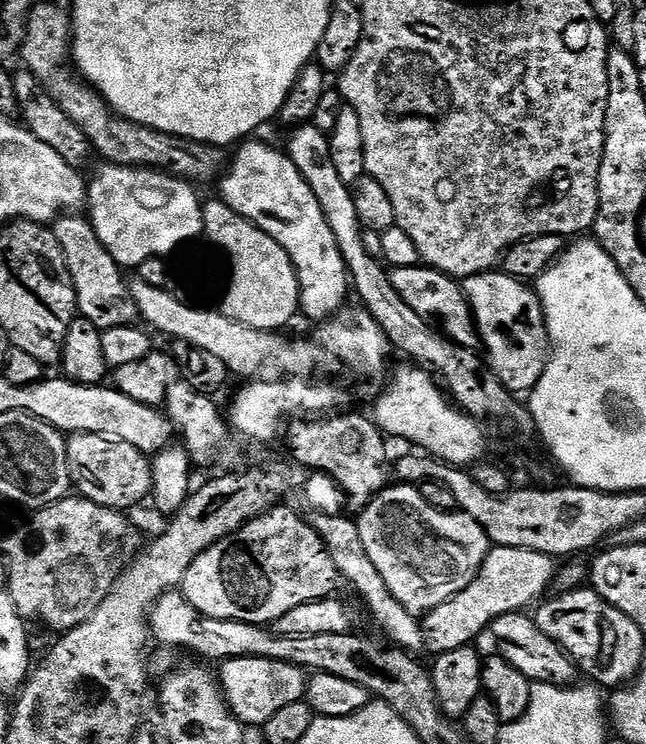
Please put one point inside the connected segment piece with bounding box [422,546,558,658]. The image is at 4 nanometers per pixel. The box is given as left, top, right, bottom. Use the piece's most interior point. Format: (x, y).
(510, 579)

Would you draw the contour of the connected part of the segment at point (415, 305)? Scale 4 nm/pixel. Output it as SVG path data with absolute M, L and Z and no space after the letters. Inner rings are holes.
M414 265L393 267L388 277L390 286L398 290L398 298L402 298L402 302L406 302L406 306L410 306L410 310L414 310L414 314L421 316L427 324L431 324L458 346L473 350L481 347L480 331L476 328L476 319L472 317L472 308L468 304L461 281L436 268Z

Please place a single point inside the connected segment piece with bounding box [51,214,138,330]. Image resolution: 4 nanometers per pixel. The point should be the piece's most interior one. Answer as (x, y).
(103, 297)

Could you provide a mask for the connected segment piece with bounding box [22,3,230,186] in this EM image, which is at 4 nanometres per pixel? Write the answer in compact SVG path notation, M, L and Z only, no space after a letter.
M37 3L28 16L22 49L23 67L38 78L41 88L50 98L54 98L66 118L70 118L70 122L86 134L92 143L93 153L101 156L101 161L127 168L154 168L157 172L167 172L179 180L186 180L193 186L208 184L211 180L212 183L219 181L230 160L229 153L224 153L227 151L223 147L159 132L116 115L103 96L82 79L75 67L69 66L71 42L72 17L69 9L59 8L56 4Z

